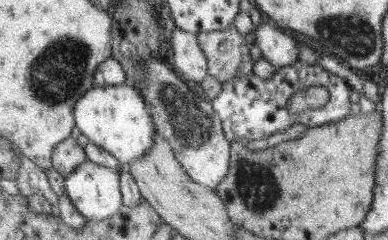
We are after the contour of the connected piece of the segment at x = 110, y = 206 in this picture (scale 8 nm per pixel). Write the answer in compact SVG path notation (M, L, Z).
M90 160L80 165L64 182L65 192L88 223L98 223L114 217L123 207L120 169L108 168Z

